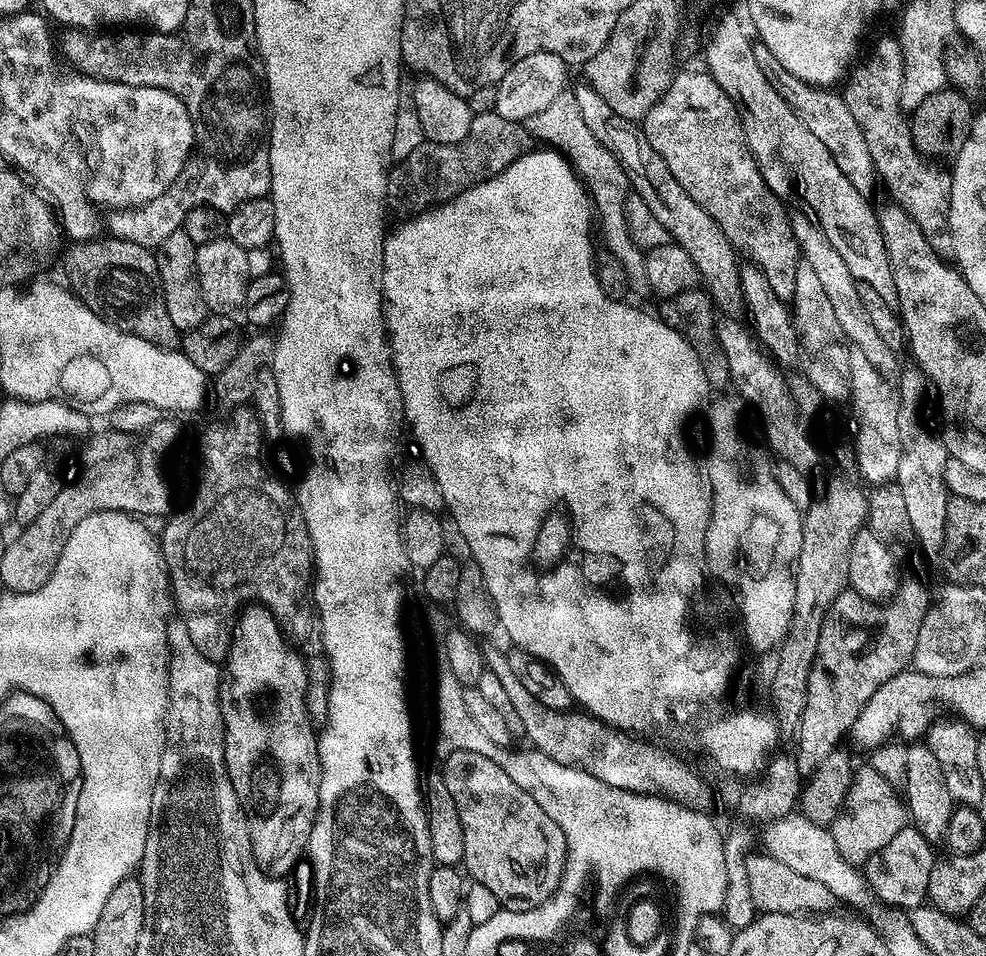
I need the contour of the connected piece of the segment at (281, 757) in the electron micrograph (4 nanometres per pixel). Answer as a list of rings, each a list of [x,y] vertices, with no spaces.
[[[245,607],[234,634],[233,648],[226,661],[226,687],[222,692],[224,761],[244,817],[248,819],[256,864],[267,876],[284,878],[305,855],[320,801],[320,742],[317,729],[312,729],[308,717],[308,668],[267,609]]]

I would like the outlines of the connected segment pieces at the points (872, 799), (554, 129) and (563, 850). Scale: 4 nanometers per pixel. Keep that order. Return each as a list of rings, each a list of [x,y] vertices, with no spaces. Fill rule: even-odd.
[[[864,766],[855,769],[846,802],[831,824],[830,831],[838,854],[852,865],[863,866],[874,854],[878,854],[878,850],[882,850],[882,846],[886,846],[886,842],[892,841],[894,834],[905,828],[909,820],[901,793],[892,788],[890,782],[886,782],[886,778],[878,774],[878,770]]]
[[[565,90],[558,94],[550,106],[539,110],[538,114],[534,114],[526,121],[526,127],[539,143],[540,140],[544,143],[541,145],[559,152],[572,165],[573,170],[580,177],[581,184],[588,190],[594,216],[598,221],[598,232],[600,228],[601,234],[604,235],[603,247],[610,254],[614,254],[618,262],[622,262],[631,281],[631,291],[647,293],[649,285],[645,253],[636,245],[634,238],[630,238],[630,230],[626,226],[624,207],[626,198],[630,194],[628,175],[624,167],[616,161],[616,156],[610,154],[610,150],[606,150],[606,146],[602,146],[598,138],[594,138],[594,130],[586,126],[586,121],[578,110],[575,91]]]
[[[460,749],[442,760],[442,771],[446,790],[450,790],[454,806],[458,806],[458,818],[462,818],[463,871],[475,883],[493,892],[501,909],[528,911],[556,894],[567,856],[566,838],[558,822],[554,822],[522,786],[516,785],[502,766],[490,762],[490,758],[482,758],[482,754]]]

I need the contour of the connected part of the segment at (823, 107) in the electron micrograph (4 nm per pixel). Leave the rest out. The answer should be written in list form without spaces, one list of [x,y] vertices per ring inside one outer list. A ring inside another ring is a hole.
[[[753,43],[752,49],[754,62],[762,66],[762,70],[768,75],[780,97],[794,110],[794,114],[803,122],[806,130],[810,130],[810,134],[815,134],[826,145],[826,150],[830,150],[834,162],[838,162],[838,170],[842,170],[842,174],[850,178],[850,182],[859,192],[871,197],[876,184],[878,188],[874,158],[870,158],[866,138],[862,138],[862,126],[856,121],[854,114],[850,114],[850,106],[846,106],[843,95],[824,86],[802,82],[794,74],[790,74],[790,70],[786,70],[786,66],[782,66],[782,62],[778,62],[778,58],[774,58],[774,54],[770,54],[770,50],[766,50],[764,44]]]

